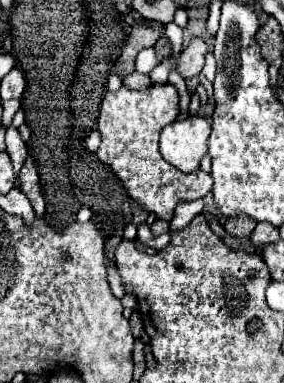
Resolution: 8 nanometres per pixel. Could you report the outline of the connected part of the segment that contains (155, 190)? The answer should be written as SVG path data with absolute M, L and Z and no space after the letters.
M152 84L146 90L130 90L120 86L116 92L106 92L100 104L98 130L102 142L96 156L102 164L110 166L122 180L128 198L142 210L156 214L160 220L172 220L174 208L180 202L192 202L204 198L212 188L212 176L200 168L192 174L184 174L168 164L158 150L158 136L164 126L174 122L180 114L178 90L172 84Z

